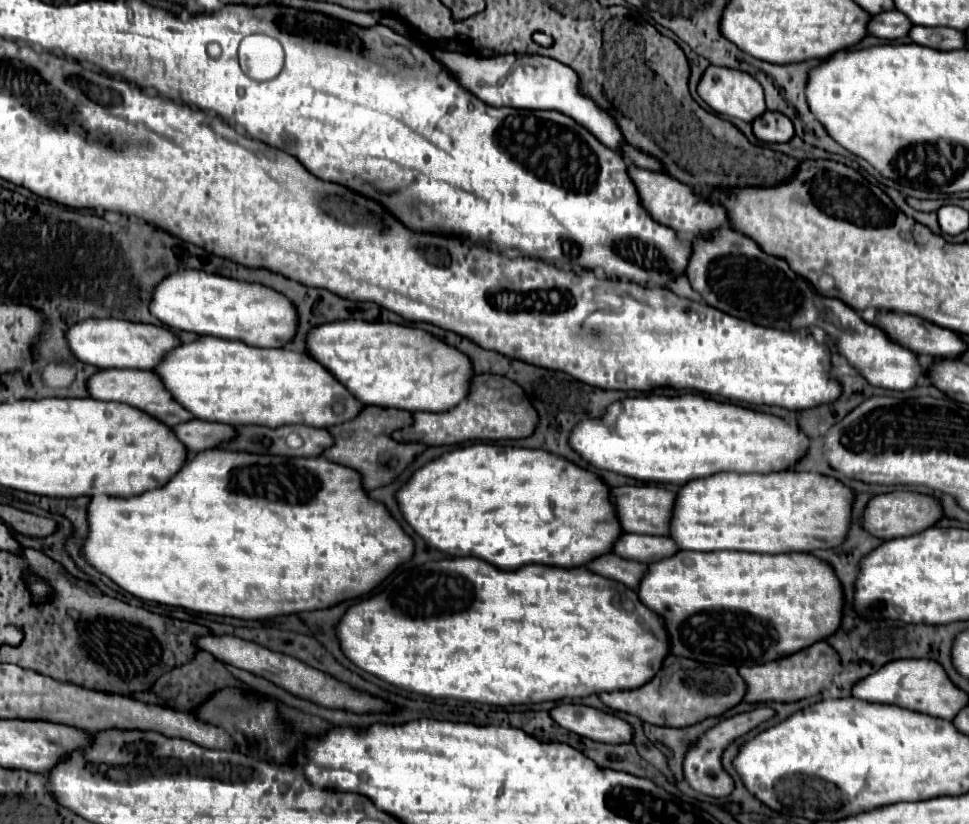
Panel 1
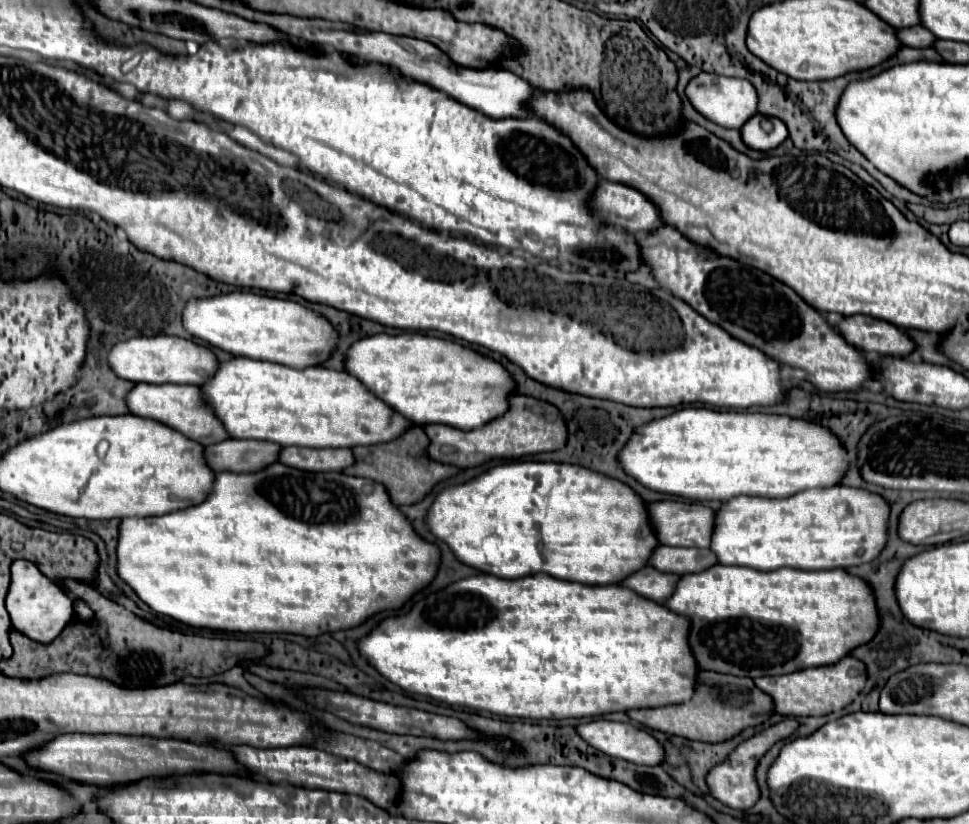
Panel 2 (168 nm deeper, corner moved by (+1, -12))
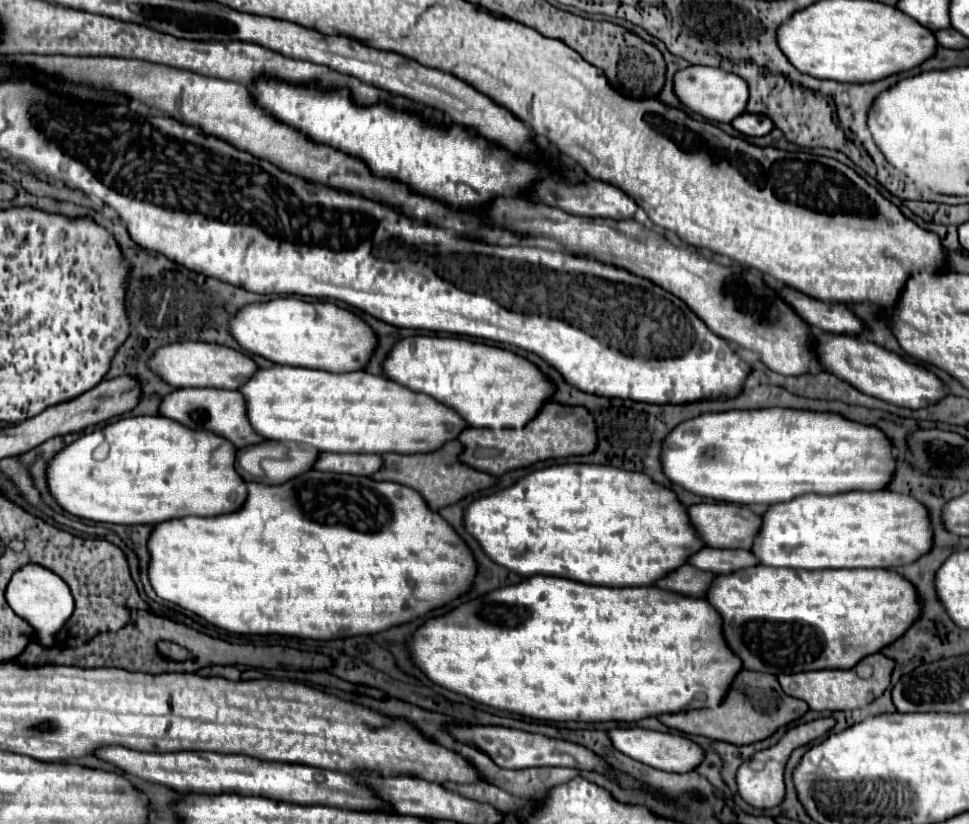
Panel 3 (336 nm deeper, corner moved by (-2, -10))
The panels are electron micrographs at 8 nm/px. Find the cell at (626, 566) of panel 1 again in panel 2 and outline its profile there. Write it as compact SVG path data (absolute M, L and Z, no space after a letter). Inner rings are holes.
M645 566L643 570L631 574L627 580L623 580L621 584L635 590L637 594L645 596L645 598L651 598L659 604L663 604L673 592L675 592L675 586L679 582L679 574L665 574L665 572L659 572L655 570L653 566Z

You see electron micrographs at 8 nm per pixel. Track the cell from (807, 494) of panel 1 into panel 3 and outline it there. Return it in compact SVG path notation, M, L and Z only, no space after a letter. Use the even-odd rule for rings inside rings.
M852 490L844 494L820 496L802 494L790 502L778 502L768 506L760 516L762 524L752 540L750 552L764 566L782 568L802 568L802 570L822 570L822 568L892 568L898 564L910 564L930 550L932 532L928 524L926 508L906 494L896 494L890 490Z

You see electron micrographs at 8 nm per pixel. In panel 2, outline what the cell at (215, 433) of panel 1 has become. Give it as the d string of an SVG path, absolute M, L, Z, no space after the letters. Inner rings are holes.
M229 438L225 442L207 446L205 456L215 472L259 472L263 466L271 466L271 462L279 460L281 448L283 446L279 444L263 440Z

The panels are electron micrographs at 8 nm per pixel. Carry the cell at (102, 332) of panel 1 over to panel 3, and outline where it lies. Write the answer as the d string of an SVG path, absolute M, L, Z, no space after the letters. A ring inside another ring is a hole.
M182 340L182 342L172 342L172 344L156 348L148 360L148 368L172 388L214 386L214 388L224 388L224 390L236 390L238 384L244 384L246 376L254 372L256 364L246 354L226 348L226 346Z

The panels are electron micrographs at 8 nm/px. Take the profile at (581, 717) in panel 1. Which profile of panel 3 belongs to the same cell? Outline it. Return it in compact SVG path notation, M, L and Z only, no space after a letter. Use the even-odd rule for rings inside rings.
M612 728L608 730L608 738L612 742L612 746L616 750L620 750L622 754L648 764L652 768L664 770L664 772L690 772L694 770L700 762L702 762L702 750L688 738L678 736L678 734L664 734L664 732L654 732L654 730L646 730L646 728Z

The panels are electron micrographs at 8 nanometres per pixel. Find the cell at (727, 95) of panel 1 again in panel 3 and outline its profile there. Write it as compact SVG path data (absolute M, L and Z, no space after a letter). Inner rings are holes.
M690 66L686 70L680 70L674 78L674 92L688 108L702 114L706 120L714 122L732 122L736 116L746 112L746 104L750 98L746 80L720 68L706 68L706 66Z

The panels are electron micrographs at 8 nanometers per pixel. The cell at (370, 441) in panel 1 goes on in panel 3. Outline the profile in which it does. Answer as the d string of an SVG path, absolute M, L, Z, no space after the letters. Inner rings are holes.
M458 440L446 442L446 446L440 446L438 450L424 452L424 454L382 454L382 468L372 474L374 480L388 480L398 482L404 486L410 486L416 490L428 504L430 510L440 510L442 506L454 504L462 500L466 494L490 488L496 480L490 474L478 472L462 462L458 462L458 452L462 450L462 444Z

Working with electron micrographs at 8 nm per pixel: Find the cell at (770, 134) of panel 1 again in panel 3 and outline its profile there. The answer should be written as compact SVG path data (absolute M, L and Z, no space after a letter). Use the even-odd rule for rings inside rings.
M742 114L732 120L732 126L744 136L766 136L774 130L774 122L764 114Z

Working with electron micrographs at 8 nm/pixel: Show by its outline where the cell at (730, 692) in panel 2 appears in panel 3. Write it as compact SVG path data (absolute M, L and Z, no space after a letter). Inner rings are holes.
M742 670L734 676L726 696L722 698L718 706L688 710L688 712L678 712L678 714L660 714L658 720L666 724L668 728L680 730L684 734L706 736L706 738L722 740L730 744L750 744L750 742L768 738L780 726L786 726L788 722L800 718L806 710L808 710L806 702L786 696L774 676Z

